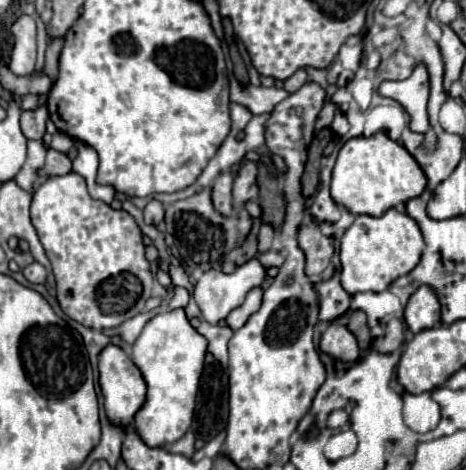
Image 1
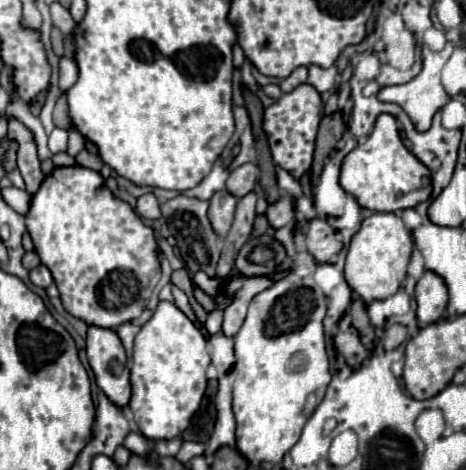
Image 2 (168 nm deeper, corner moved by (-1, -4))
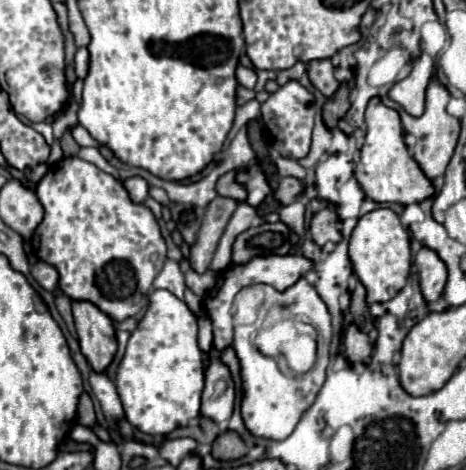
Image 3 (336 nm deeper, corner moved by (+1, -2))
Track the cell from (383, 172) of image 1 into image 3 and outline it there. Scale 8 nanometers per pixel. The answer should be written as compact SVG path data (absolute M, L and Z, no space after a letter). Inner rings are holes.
M372 98L366 108L366 140L360 150L360 160L356 164L354 176L364 196L374 202L398 202L408 206L434 196L432 182L426 178L420 164L406 150L398 112L384 106L378 98Z

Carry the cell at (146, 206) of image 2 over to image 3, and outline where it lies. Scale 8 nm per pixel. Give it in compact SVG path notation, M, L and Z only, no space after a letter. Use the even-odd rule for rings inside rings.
M128 178L124 180L124 188L130 194L130 200L134 204L142 204L148 198L148 184L142 178Z

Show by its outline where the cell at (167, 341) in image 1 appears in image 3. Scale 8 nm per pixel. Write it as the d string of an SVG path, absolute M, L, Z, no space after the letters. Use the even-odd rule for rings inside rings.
M154 290L150 294L150 306L144 318L138 322L138 328L130 334L126 354L118 366L116 388L124 404L126 420L140 432L150 436L166 436L176 428L188 426L200 414L198 408L202 398L202 384L204 384L204 364L202 364L202 352L198 348L196 316L174 294L166 290Z

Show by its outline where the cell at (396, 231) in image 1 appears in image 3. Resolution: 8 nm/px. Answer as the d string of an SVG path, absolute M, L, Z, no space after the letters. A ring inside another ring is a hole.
M390 208L372 210L358 220L350 238L350 262L354 274L366 288L368 304L386 302L404 288L412 264L410 236L406 228L400 224L400 218Z

